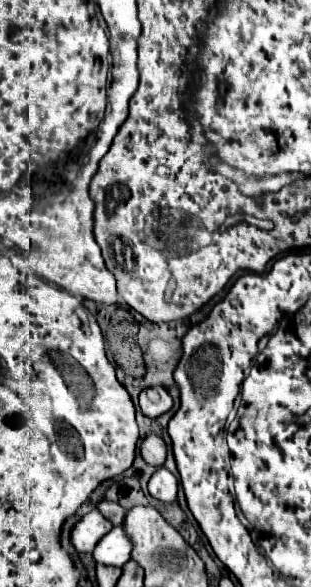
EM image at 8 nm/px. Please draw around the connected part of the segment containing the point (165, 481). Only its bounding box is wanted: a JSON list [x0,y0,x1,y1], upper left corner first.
[149,467,177,503]

